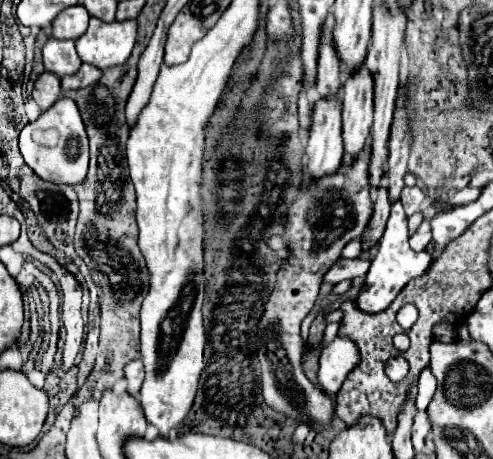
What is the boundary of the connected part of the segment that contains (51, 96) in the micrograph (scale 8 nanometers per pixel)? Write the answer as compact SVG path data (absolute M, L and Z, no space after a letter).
M44 72L38 76L34 90L32 90L32 98L36 100L36 104L42 110L48 110L58 98L60 98L60 78L52 76L50 72Z

